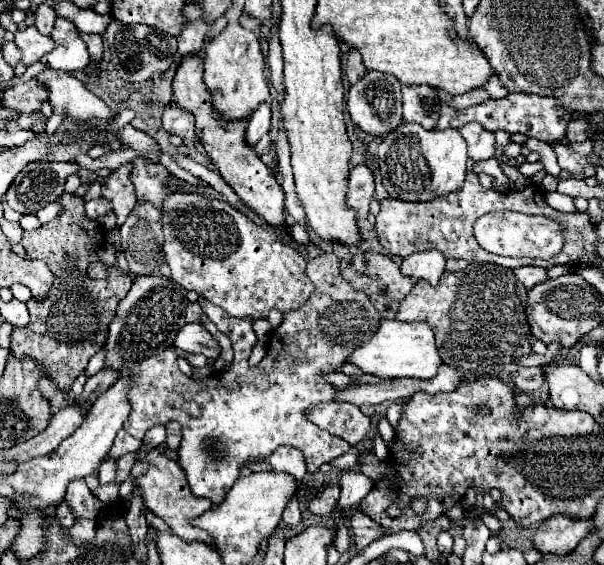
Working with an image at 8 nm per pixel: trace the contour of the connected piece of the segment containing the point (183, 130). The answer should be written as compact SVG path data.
M166 106L164 116L162 116L162 126L168 134L180 136L186 144L196 140L194 134L194 116L178 106Z

